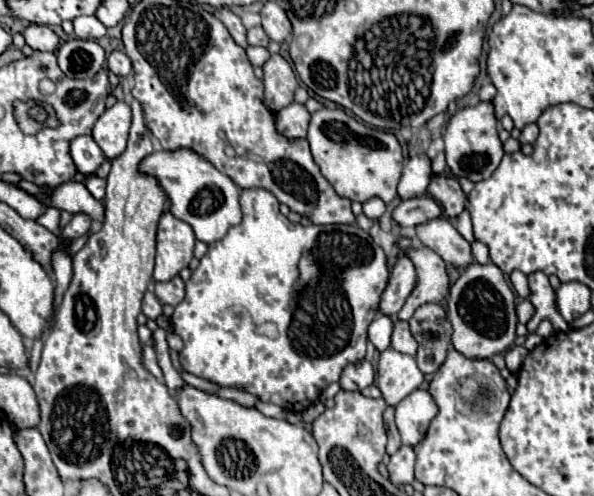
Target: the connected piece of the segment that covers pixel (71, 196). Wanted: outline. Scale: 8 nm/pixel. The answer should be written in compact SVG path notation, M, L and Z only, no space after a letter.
M20 181L18 183L22 189L28 189L28 193L36 193L36 197L40 197L40 201L44 201L46 205L54 205L62 211L70 211L74 213L84 213L88 215L96 225L104 223L104 203L94 199L88 189L84 187L84 183L62 183L60 187L56 187L52 191L52 195L48 197L46 193L42 193L34 183L30 181Z

